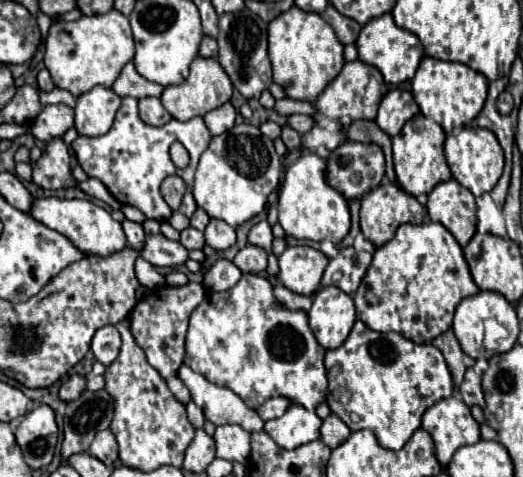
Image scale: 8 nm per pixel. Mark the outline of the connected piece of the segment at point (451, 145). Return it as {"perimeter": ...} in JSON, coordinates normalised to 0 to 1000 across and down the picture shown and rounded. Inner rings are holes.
{"perimeter":[[[891,264],[876,281],[860,281],[849,298],[849,323],[864,369],[906,411],[937,403],[948,390],[948,377],[956,377],[956,361],[964,352],[964,319],[948,294],[948,281],[933,277],[933,268]]]}

